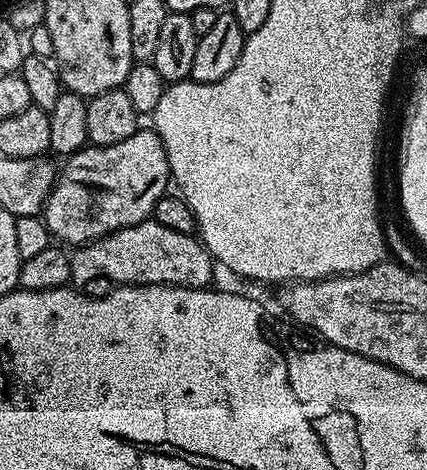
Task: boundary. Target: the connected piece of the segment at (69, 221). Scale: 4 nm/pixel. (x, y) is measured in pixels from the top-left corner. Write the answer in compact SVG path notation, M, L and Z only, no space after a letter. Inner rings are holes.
M151 127L139 128L121 143L84 147L64 161L67 162L58 170L55 187L47 196L45 220L52 238L60 237L71 247L148 220L171 181L165 143Z

